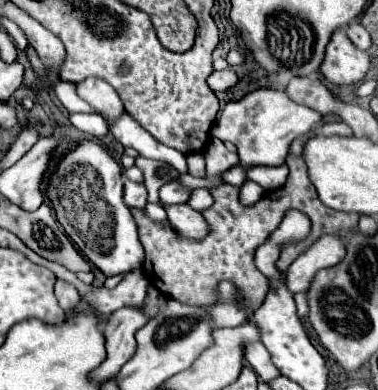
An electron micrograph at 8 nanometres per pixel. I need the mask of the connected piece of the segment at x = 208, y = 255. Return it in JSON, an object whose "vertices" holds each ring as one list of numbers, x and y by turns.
{"vertices":[[287,155,285,163,289,165,289,177,285,185,275,191,267,191,253,205,243,205,239,201,239,187,235,185,221,185,217,189,211,189,215,203,211,209,201,211,201,215,209,225,209,233,199,241,187,239,179,233,169,233,169,223,153,221,151,217,145,215,143,209,131,207,131,213,139,225,139,235,145,247,143,273,149,279,153,279,149,283,161,293,167,293,171,299,191,301,193,305,205,305,215,301,215,291,219,281,231,281,241,293,241,299,245,299,241,303,247,303,253,315,259,307,259,299,263,299,267,293,265,275,255,267,253,255,255,249,263,245,269,239,269,235,279,227,285,211,297,209,305,213,311,219,311,231,303,241,285,243,281,247,281,259,277,263,279,271,287,271,289,265,297,259,297,255,305,251,315,241,315,237,319,237,319,233,339,233,339,229,347,229,347,227,351,229,351,225,357,225,359,213,333,211,319,201,317,191,309,181,303,155]]}

